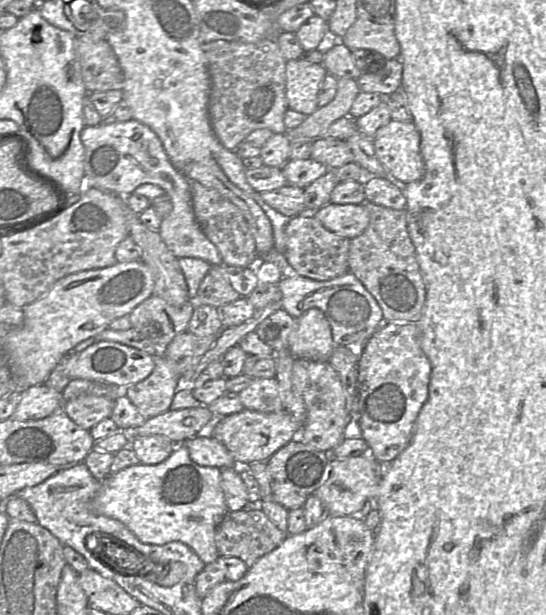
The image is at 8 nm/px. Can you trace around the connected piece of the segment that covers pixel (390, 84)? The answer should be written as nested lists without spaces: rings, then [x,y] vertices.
[[[400,59],[387,60],[375,73],[363,73],[356,79],[360,92],[376,93],[387,97],[401,91],[403,65]]]

